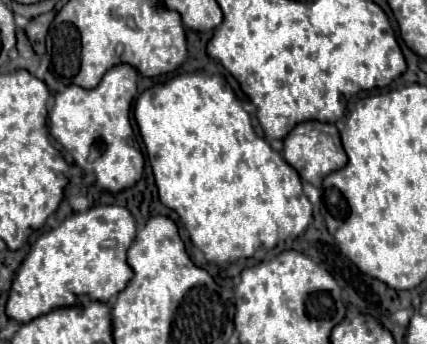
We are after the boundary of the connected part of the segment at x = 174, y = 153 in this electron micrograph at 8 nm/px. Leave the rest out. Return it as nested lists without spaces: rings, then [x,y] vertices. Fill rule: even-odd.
[[[193,72],[193,74],[177,74],[161,84],[151,86],[149,90],[145,90],[137,102],[135,102],[135,120],[139,124],[139,132],[143,136],[143,142],[146,148],[146,157],[154,175],[155,184],[157,184],[157,194],[161,198],[161,202],[175,210],[181,218],[181,222],[185,224],[185,228],[191,234],[191,242],[205,254],[205,258],[213,264],[227,264],[227,262],[235,262],[239,258],[251,258],[259,248],[273,248],[277,242],[287,240],[289,236],[299,236],[301,232],[305,232],[305,228],[311,222],[311,202],[303,192],[301,186],[301,176],[297,174],[297,170],[293,170],[293,166],[289,166],[285,162],[285,158],[275,152],[265,138],[257,136],[253,124],[251,124],[251,116],[243,110],[243,102],[235,96],[233,88],[229,86],[229,82],[219,76],[219,74],[205,74],[205,72]]]

